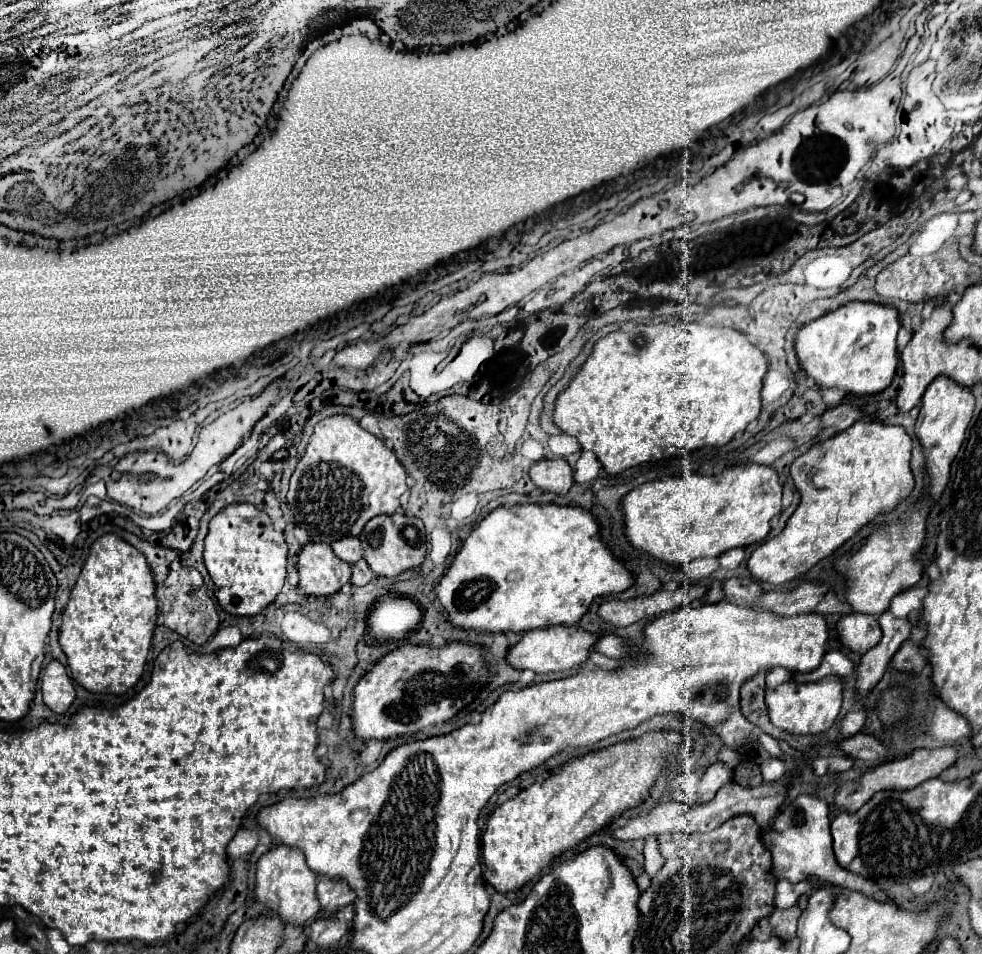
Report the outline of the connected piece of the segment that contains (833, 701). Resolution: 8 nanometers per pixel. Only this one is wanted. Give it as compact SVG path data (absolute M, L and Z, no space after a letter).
M827 676L819 682L805 682L805 684L785 682L765 690L765 704L771 724L789 734L819 734L829 730L835 718L839 716L841 698L843 698L843 682L837 676Z

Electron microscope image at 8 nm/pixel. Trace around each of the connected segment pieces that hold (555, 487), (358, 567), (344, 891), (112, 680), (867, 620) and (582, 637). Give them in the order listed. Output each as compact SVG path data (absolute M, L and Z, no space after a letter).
M539 460L531 466L529 476L545 492L565 494L573 486L573 470L565 460Z
M359 560L357 564L353 564L353 576L351 576L353 586L365 586L367 582L371 582L371 578L373 578L373 572L365 560Z
M319 876L317 896L323 912L329 912L329 914L335 912L335 908L351 904L357 898L357 894L351 890L351 886L345 880L333 880L329 876Z
M115 534L101 536L89 552L89 558L79 574L75 588L71 590L69 602L63 610L63 624L59 632L59 644L67 654L67 664L73 678L89 692L101 694L125 694L137 684L143 674L147 654L157 626L157 598L151 568L145 556Z
M847 614L837 622L839 640L845 648L857 654L865 654L881 640L881 628L875 616L869 614Z
M549 626L549 628L541 628L541 630L531 630L523 636L523 640L519 644L515 644L509 654L507 660L509 664L513 664L519 670L533 670L533 672L563 672L563 670L571 670L573 666L581 666L589 660L589 654L593 650L593 646L597 644L597 634L583 630L581 626Z

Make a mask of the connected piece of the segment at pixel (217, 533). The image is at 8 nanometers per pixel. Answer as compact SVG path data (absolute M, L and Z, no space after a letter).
M249 502L231 504L211 518L203 558L219 606L233 616L255 616L263 612L283 588L287 564L283 532L277 532L271 518Z

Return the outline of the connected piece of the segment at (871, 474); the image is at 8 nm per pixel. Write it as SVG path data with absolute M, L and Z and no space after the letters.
M857 420L851 428L815 442L805 454L801 454L791 466L791 478L801 492L801 504L787 520L787 526L775 538L763 542L749 558L749 570L759 582L783 584L813 568L819 560L831 556L839 546L843 546L851 536L855 536L863 526L875 522L883 512L893 510L897 504L909 498L913 492L913 474L909 470L911 458L911 438L897 424L885 424L877 420Z

